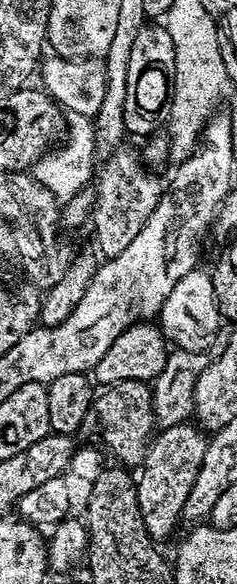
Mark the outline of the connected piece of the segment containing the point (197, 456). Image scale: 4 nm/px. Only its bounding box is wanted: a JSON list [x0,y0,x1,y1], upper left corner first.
[135,422,208,542]

